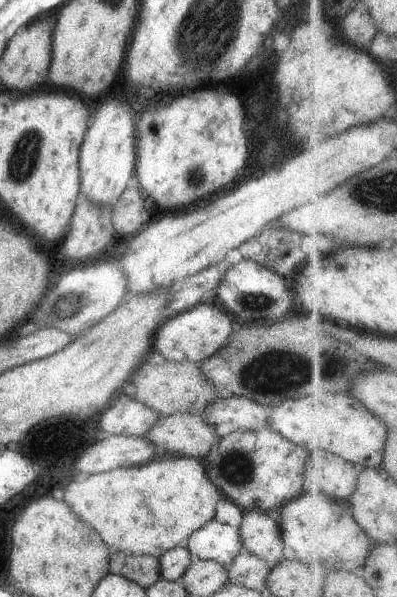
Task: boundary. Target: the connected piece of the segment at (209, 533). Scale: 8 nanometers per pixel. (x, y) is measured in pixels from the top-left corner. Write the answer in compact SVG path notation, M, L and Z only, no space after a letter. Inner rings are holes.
M210 520L193 532L187 540L187 550L194 558L230 565L243 550L239 527Z

